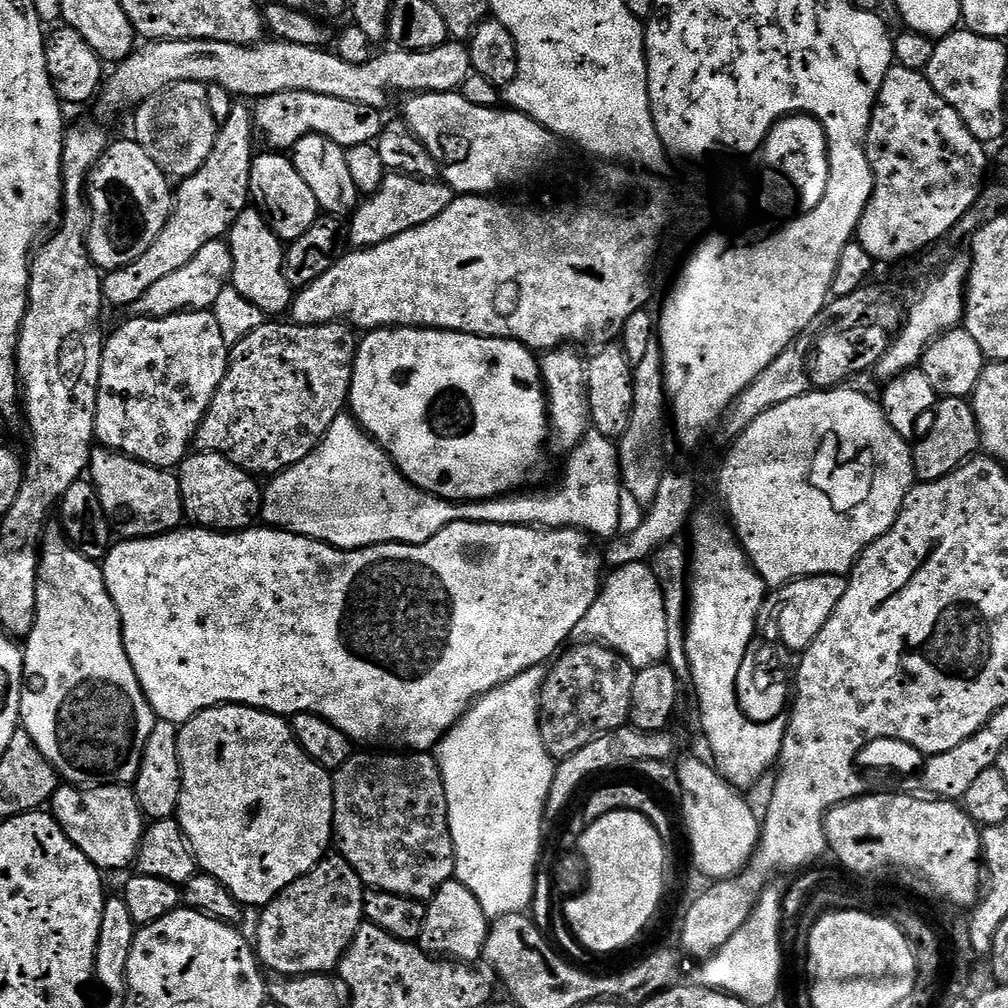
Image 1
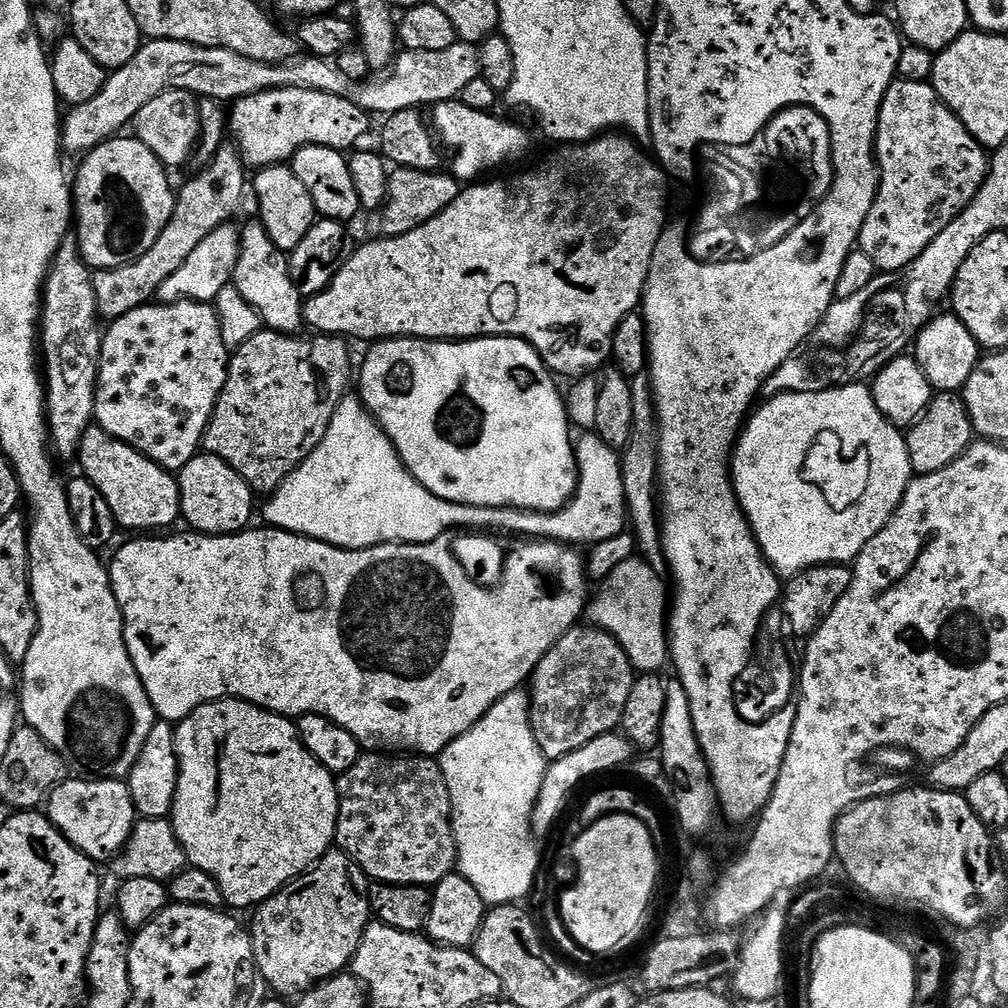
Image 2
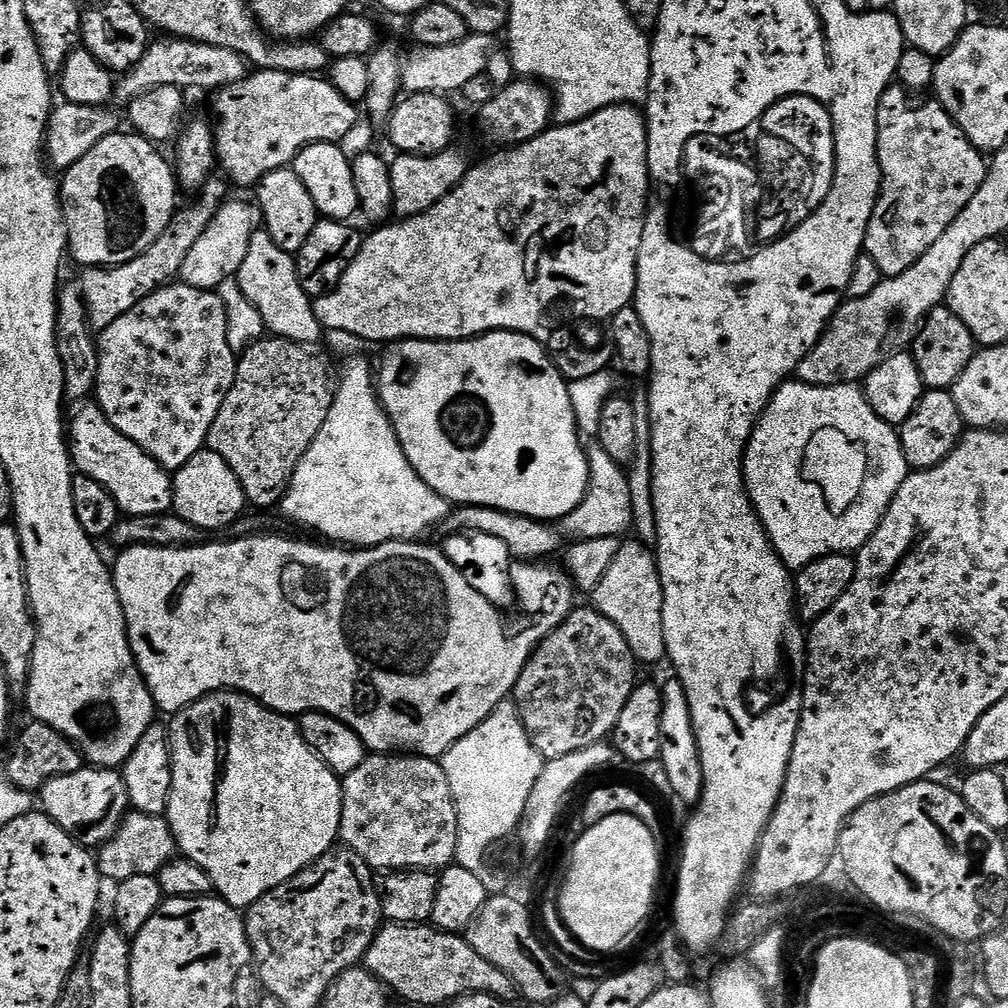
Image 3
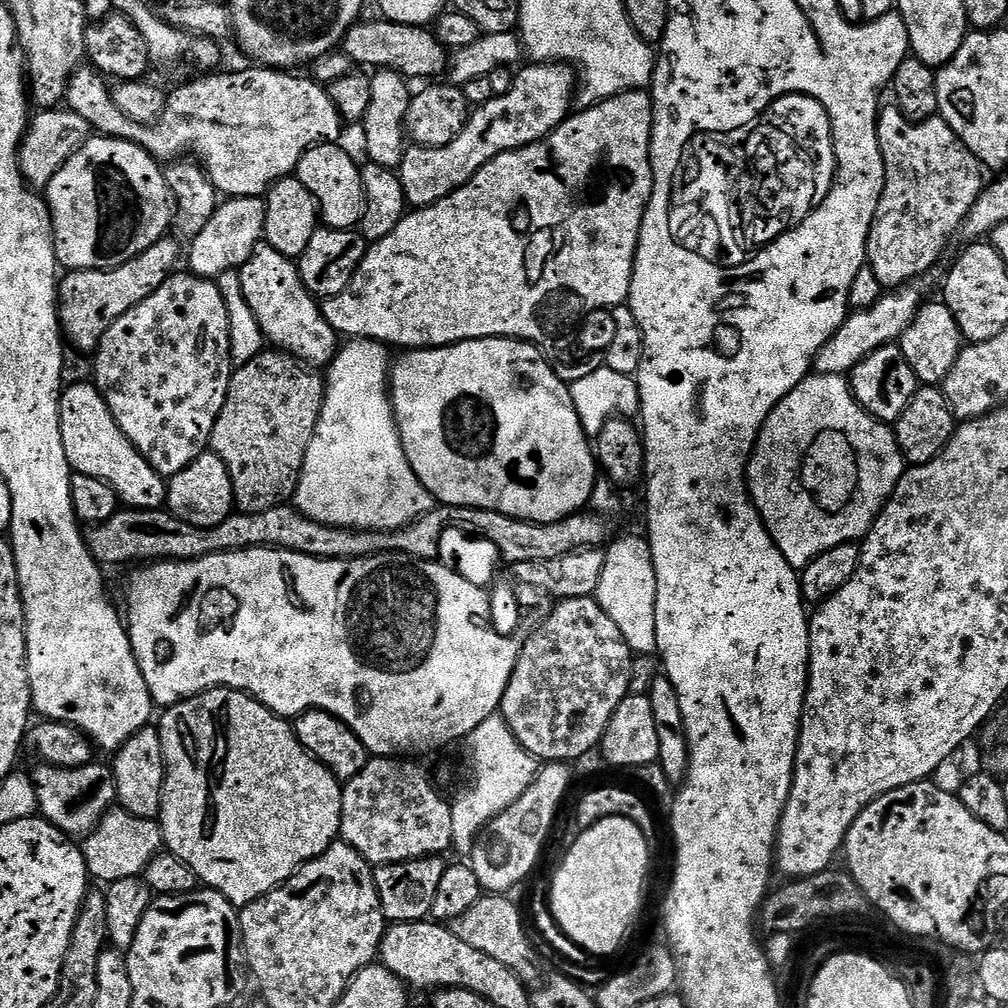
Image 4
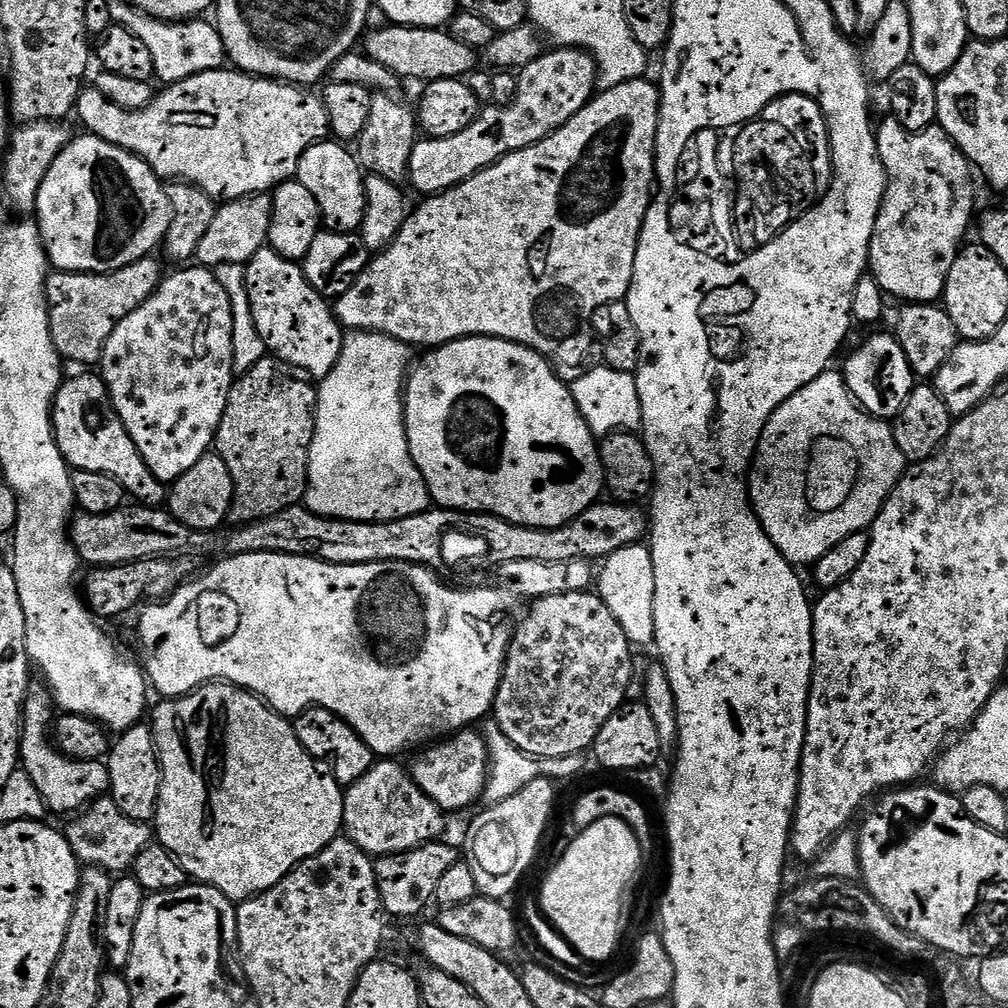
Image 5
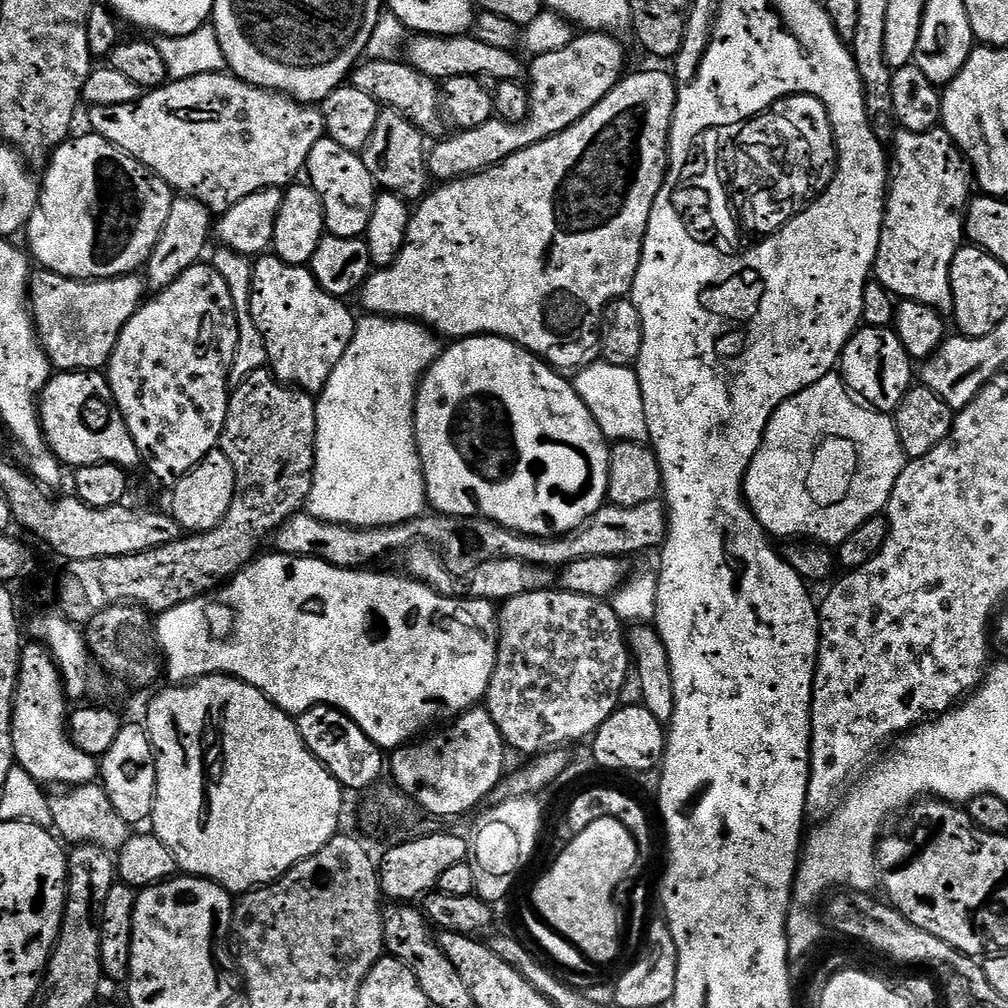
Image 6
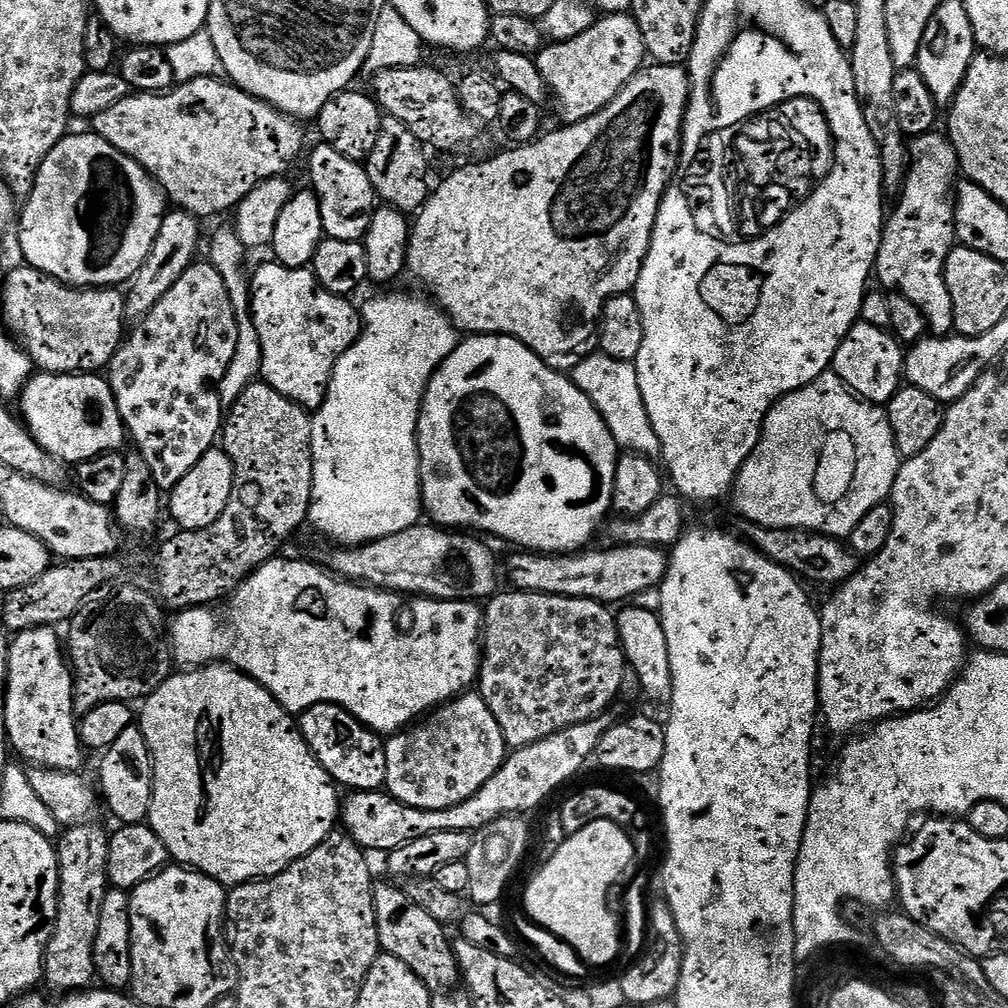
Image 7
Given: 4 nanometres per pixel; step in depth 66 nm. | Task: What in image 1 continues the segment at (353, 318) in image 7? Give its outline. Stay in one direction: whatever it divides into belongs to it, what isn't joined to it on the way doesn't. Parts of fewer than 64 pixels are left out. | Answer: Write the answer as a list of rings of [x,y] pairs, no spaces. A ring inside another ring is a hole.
[[[245,207],[228,230],[226,243],[232,255],[231,287],[250,298],[254,306],[261,308],[269,317],[276,318],[279,312],[287,313],[294,299],[294,290],[286,282],[284,273],[285,245],[272,232],[272,227],[264,220],[260,209]]]

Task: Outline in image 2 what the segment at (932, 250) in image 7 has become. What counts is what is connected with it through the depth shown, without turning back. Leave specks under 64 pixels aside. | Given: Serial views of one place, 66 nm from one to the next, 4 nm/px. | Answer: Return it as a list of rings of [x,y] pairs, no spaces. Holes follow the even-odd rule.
[[[907,78],[893,80],[892,85],[888,87],[882,98],[878,126],[876,127],[876,166],[880,169],[880,185],[876,191],[874,206],[870,206],[870,214],[866,214],[864,219],[858,241],[858,247],[874,261],[877,273],[901,272],[904,268],[908,268],[910,262],[914,262],[914,258],[918,258],[918,254],[922,254],[922,250],[926,250],[926,246],[930,246],[930,242],[934,242],[934,238],[938,238],[938,234],[942,234],[942,230],[946,230],[946,226],[950,226],[950,222],[954,222],[954,218],[958,218],[958,214],[962,214],[962,210],[966,210],[966,206],[970,206],[974,194],[978,194],[978,190],[986,178],[989,163],[989,153],[968,133],[966,126],[962,126],[960,119],[941,102],[939,96],[936,95],[936,89],[929,81]]]

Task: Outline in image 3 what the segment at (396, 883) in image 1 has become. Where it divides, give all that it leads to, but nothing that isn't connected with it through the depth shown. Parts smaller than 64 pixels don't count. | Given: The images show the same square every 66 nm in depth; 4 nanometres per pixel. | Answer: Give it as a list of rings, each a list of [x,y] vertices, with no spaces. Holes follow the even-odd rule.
[[[369,754],[350,775],[343,777],[344,801],[340,840],[354,850],[369,868],[389,872],[430,872],[439,874],[456,859],[458,846],[458,810],[446,782],[444,765],[415,754]]]

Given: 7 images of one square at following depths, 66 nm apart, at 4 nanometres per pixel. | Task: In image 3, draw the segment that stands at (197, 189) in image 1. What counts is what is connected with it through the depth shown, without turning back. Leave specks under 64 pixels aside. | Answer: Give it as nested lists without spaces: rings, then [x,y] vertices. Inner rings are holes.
[[[213,178],[208,180],[203,190],[195,197],[189,208],[181,207],[172,221],[162,230],[162,234],[138,258],[130,258],[125,264],[111,266],[88,266],[78,279],[78,287],[84,302],[88,306],[88,326],[97,333],[106,331],[111,324],[118,322],[122,314],[126,314],[134,306],[150,297],[159,288],[173,283],[182,270],[182,262],[186,262],[186,254],[190,254],[194,242],[202,238],[202,230],[210,226],[214,214],[221,204],[229,199],[230,184],[227,179]]]

